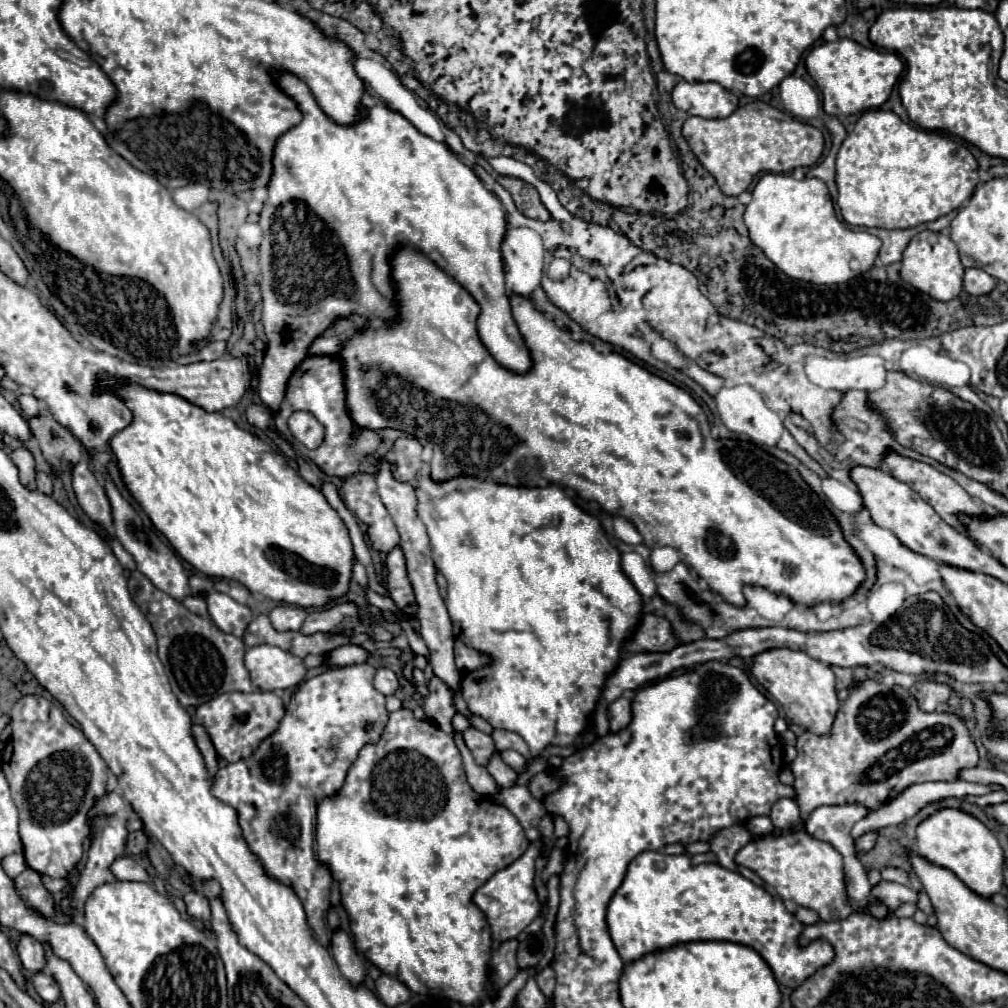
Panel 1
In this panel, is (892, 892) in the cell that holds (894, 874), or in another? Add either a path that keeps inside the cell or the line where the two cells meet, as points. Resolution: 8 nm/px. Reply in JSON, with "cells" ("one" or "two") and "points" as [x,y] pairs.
{"cells":"two","points":[[882,880],[894,881],[903,884],[904,886],[907,886],[909,887],[909,889],[912,890],[916,888]]}

